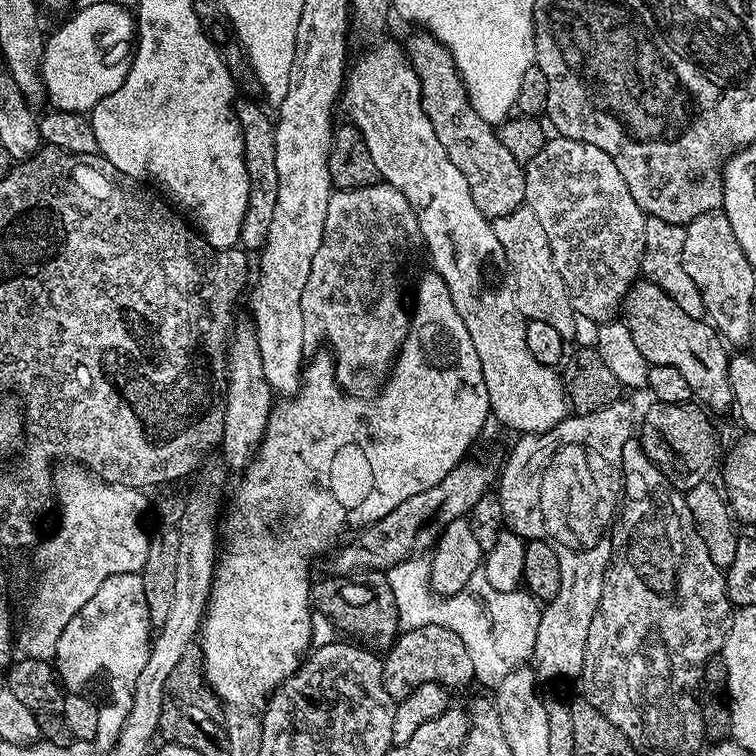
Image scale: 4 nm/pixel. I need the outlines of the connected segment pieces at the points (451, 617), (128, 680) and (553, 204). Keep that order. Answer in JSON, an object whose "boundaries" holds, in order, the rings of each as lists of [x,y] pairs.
{"boundaries":[[[[417,555],[386,572],[390,590],[394,590],[401,629],[409,632],[433,624],[454,630],[454,634],[462,638],[466,650],[470,650],[475,679],[481,680],[488,690],[495,689],[502,678],[506,678],[506,674],[510,674],[515,668],[525,667],[533,659],[541,605],[526,590],[494,590],[494,586],[486,582],[483,570],[476,572],[470,582],[466,582],[466,586],[458,590],[458,594],[438,598],[428,582],[430,564],[431,559],[427,555]]],[[[134,572],[106,578],[102,586],[70,618],[54,657],[57,677],[72,694],[90,694],[98,702],[98,734],[94,747],[107,754],[118,742],[132,704],[135,682],[148,659],[154,637],[154,625],[146,610],[146,594],[142,594],[142,578]]],[[[559,134],[553,135],[553,137],[553,140],[552,137],[545,139],[542,150],[538,150],[538,154],[534,154],[534,158],[523,165],[524,181],[526,182],[524,204],[530,210],[534,210],[542,230],[546,230],[546,242],[550,242],[550,254],[554,258],[554,266],[562,278],[564,289],[570,298],[570,306],[576,311],[577,317],[584,319],[585,316],[586,319],[593,320],[593,325],[596,326],[607,324],[609,320],[617,319],[621,315],[626,294],[641,275],[640,267],[646,238],[646,226],[644,225],[646,217],[644,211],[638,206],[638,202],[634,202],[634,198],[630,195],[630,190],[626,186],[626,178],[622,178],[618,166],[614,166],[610,154],[606,154],[606,150],[598,150],[598,146],[590,146],[586,142],[571,140]]]]}

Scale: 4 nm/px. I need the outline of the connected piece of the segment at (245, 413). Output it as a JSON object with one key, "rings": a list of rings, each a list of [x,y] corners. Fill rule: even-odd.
{"rings":[[[237,319],[228,338],[228,389],[224,392],[224,433],[219,442],[219,447],[224,448],[222,459],[229,469],[247,468],[249,460],[260,447],[273,407],[274,393],[262,371],[262,354],[258,354],[256,328],[251,319]]]}

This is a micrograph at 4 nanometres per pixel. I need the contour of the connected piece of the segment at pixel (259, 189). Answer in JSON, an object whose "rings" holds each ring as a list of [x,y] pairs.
{"rings":[[[244,98],[236,104],[236,117],[240,123],[240,133],[244,139],[244,161],[246,162],[246,174],[250,178],[250,198],[246,198],[246,216],[242,218],[242,234],[240,235],[239,247],[249,253],[259,253],[266,242],[266,234],[270,234],[270,222],[274,219],[274,204],[278,199],[278,169],[274,166],[274,130],[276,125],[273,117],[267,116],[258,105],[255,99]]]}

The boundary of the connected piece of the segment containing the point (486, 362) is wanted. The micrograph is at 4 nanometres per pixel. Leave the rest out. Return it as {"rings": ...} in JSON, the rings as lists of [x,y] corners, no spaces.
{"rings":[[[381,39],[377,48],[369,50],[365,56],[351,61],[346,72],[342,104],[348,107],[347,119],[366,138],[366,146],[370,149],[370,158],[374,158],[374,166],[378,170],[380,180],[394,186],[410,202],[414,214],[418,218],[420,239],[423,247],[428,247],[428,256],[432,259],[431,267],[446,282],[446,290],[450,290],[450,298],[454,302],[454,310],[462,317],[466,331],[474,341],[474,351],[478,354],[478,362],[482,362],[482,378],[486,382],[486,394],[491,415],[497,425],[513,428],[516,434],[530,432],[548,432],[554,426],[568,419],[570,405],[568,395],[564,392],[561,373],[556,368],[542,366],[542,362],[534,359],[530,349],[526,347],[526,321],[516,305],[516,293],[511,287],[495,288],[484,281],[484,267],[500,252],[500,243],[492,229],[492,221],[474,206],[474,198],[470,195],[470,185],[466,183],[466,174],[450,162],[450,154],[442,150],[442,142],[438,142],[438,134],[434,134],[434,126],[430,126],[430,118],[426,118],[426,110],[422,110],[420,83],[414,74],[412,64],[408,61],[408,53],[392,40]]]}

